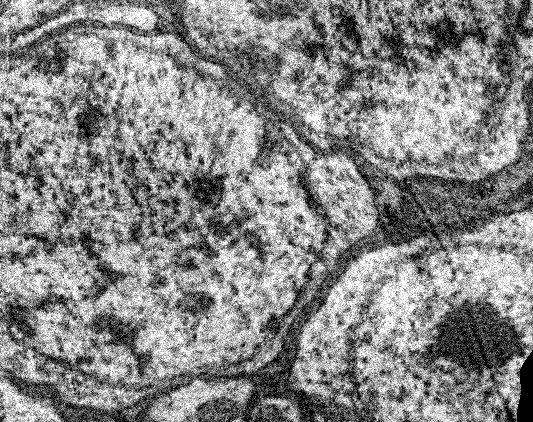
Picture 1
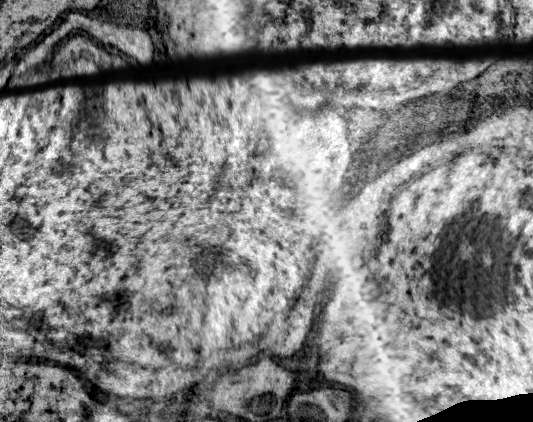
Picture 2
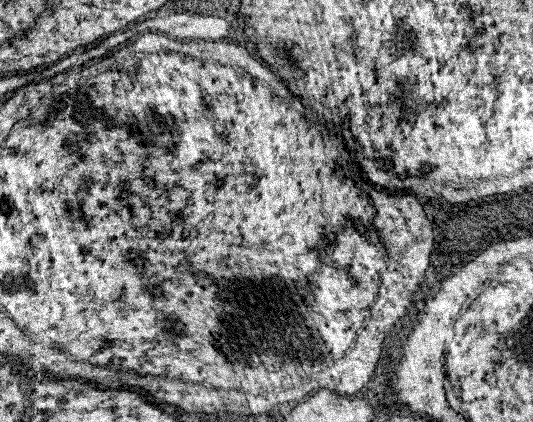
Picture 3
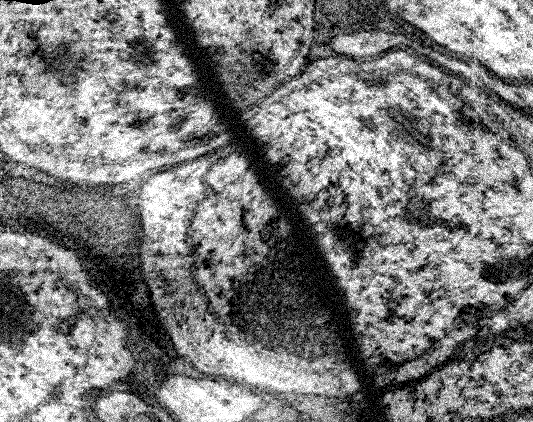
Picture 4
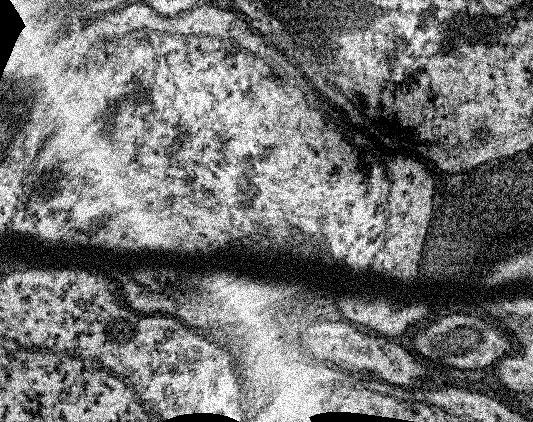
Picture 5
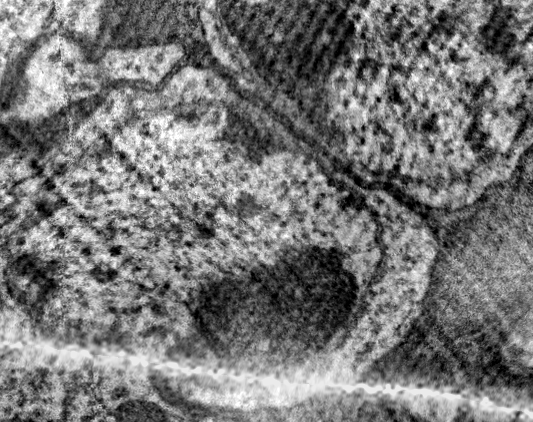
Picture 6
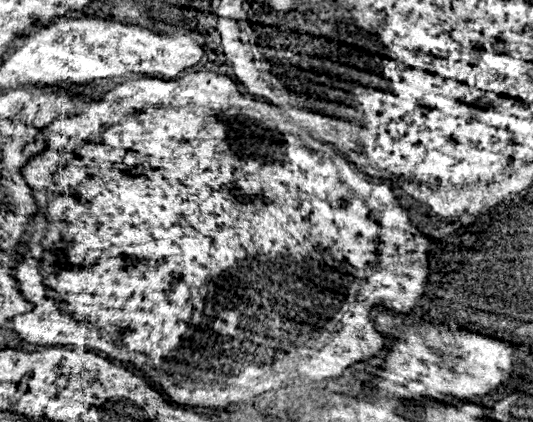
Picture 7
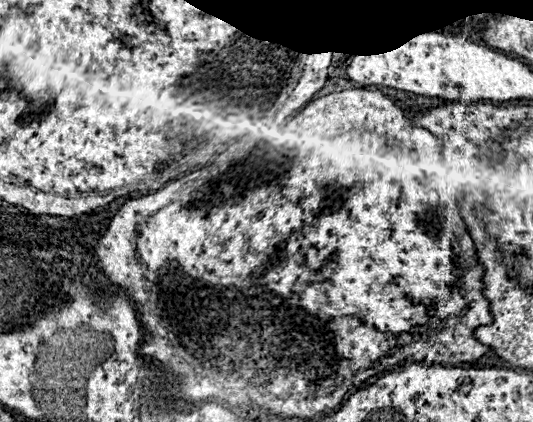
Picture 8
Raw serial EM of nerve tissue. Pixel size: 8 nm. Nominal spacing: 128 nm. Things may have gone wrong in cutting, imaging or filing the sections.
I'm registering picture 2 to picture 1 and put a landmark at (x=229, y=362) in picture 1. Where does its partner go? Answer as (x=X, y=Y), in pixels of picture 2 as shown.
(x=250, y=342)

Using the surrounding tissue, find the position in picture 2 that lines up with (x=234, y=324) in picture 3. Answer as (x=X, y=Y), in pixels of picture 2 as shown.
(x=179, y=270)

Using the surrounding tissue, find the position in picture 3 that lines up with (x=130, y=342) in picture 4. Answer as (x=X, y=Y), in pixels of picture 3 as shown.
(x=423, y=361)

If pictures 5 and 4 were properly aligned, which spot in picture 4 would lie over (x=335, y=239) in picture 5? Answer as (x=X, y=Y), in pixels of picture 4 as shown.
(x=252, y=232)

